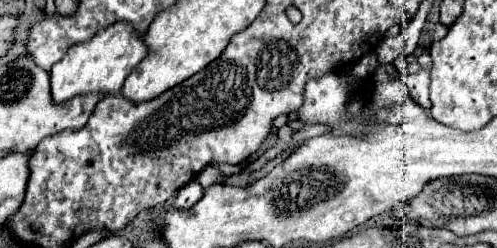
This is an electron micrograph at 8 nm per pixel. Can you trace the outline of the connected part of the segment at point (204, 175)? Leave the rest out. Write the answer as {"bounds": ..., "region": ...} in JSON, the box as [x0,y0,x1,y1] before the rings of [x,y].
{"bounds":[198,166,224,188],"region":[[[206,166],[206,168],[200,172],[198,182],[202,184],[202,188],[208,188],[208,186],[214,184],[214,182],[224,182],[224,174],[222,174],[218,168],[214,168],[214,166]]]}

